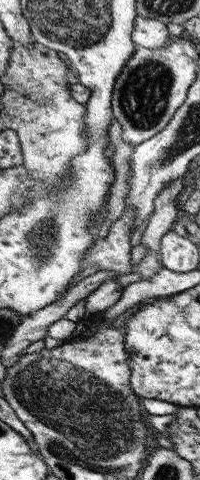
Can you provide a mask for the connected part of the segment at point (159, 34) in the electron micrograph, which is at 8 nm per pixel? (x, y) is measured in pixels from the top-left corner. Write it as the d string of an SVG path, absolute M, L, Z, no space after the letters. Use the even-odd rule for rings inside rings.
M135 17L135 27L131 31L131 40L141 48L161 50L169 45L169 31L167 26L157 19L149 17Z

